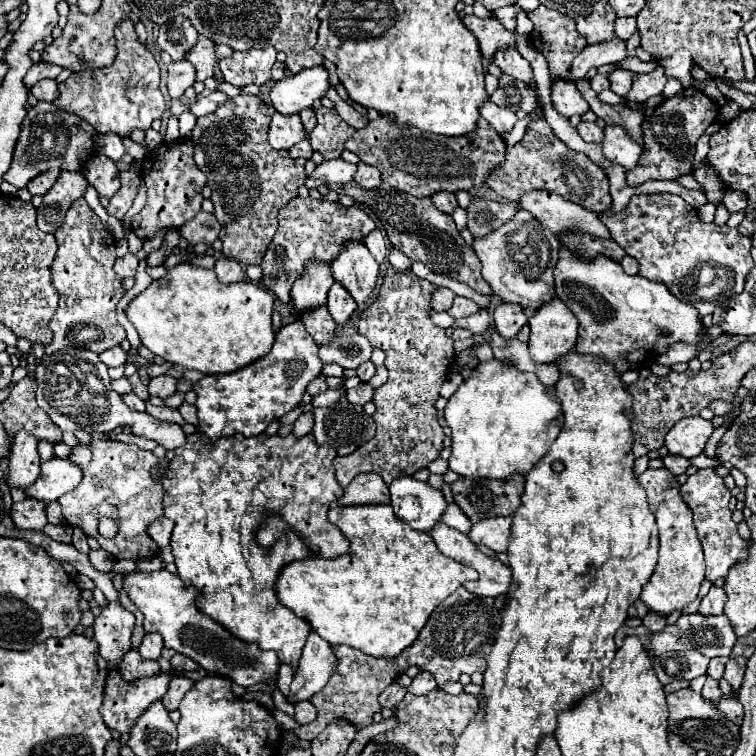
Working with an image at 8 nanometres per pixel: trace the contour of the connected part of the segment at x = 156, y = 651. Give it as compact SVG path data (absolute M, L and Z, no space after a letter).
M150 632L144 636L138 652L142 654L142 658L146 660L158 660L160 658L160 652L162 652L164 644L162 644L162 636L158 632Z

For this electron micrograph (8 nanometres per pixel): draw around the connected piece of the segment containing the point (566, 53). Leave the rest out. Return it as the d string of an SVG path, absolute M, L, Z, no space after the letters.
M540 4L536 10L530 10L526 14L534 24L530 40L534 40L536 50L544 54L550 74L568 78L572 60L588 44L586 38L576 30L576 24L558 10Z

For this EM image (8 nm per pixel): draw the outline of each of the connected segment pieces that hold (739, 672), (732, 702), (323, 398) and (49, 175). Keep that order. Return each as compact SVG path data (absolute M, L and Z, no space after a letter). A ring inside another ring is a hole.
M738 656L738 658L730 658L730 662L726 664L724 678L730 682L732 690L738 690L740 684L742 684L742 676L744 676L744 670L746 670L746 662L748 662L748 658Z
M724 698L724 700L720 700L720 702L716 704L716 708L718 708L730 722L734 722L736 726L742 724L742 720L744 720L744 708L742 708L742 704L738 702L738 698Z
M342 386L342 388L338 388L338 390L328 388L324 394L320 394L320 396L314 396L314 398L312 398L312 406L332 406L332 404L336 402L336 398L340 398L344 392L346 392L346 390L344 390L344 386Z
M52 168L52 170L48 170L48 172L42 172L40 176L36 176L36 180L30 180L28 182L28 192L34 196L34 194L46 194L52 186L54 186L54 182L56 182L56 178L60 176L60 168Z

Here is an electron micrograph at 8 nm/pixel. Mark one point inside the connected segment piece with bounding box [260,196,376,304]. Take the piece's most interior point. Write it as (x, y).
(309, 228)

